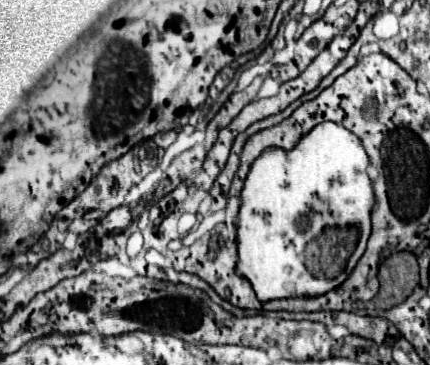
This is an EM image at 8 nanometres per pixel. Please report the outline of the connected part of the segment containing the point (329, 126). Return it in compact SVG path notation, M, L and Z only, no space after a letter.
M332 121L316 125L292 151L272 147L254 161L242 189L242 207L238 213L236 271L250 279L260 301L294 295L324 295L344 283L344 279L352 273L366 249L370 235L370 211L374 207L374 193L366 171L368 165L370 161L362 141L346 127Z

